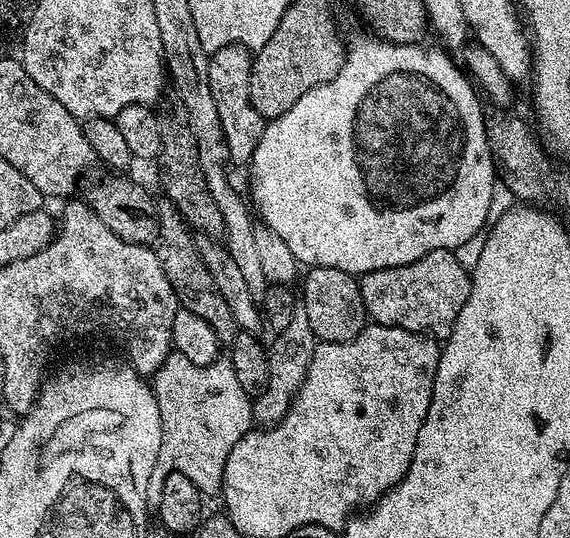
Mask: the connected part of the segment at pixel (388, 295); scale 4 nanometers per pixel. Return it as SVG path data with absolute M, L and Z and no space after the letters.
M448 249L431 251L403 267L360 274L359 284L366 314L376 324L428 333L437 339L448 337L473 286L470 270L459 263L456 252Z

